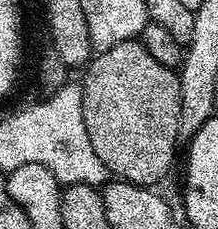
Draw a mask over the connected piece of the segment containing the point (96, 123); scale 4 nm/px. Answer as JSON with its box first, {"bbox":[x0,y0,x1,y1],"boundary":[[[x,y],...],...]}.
{"bbox":[80,39,180,186],"boundary":[[[133,39],[118,43],[109,49],[99,50],[88,62],[83,73],[84,81],[82,80],[80,85],[82,91],[82,119],[86,119],[86,135],[90,135],[90,143],[94,146],[94,152],[98,155],[98,159],[102,159],[102,163],[106,163],[108,172],[113,178],[129,181],[131,185],[159,186],[159,181],[172,169],[172,160],[176,157],[176,145],[178,146],[180,141],[180,78],[177,70],[162,67],[162,63],[155,61],[151,57],[150,51],[146,51],[146,47],[141,45],[139,40]]]}

